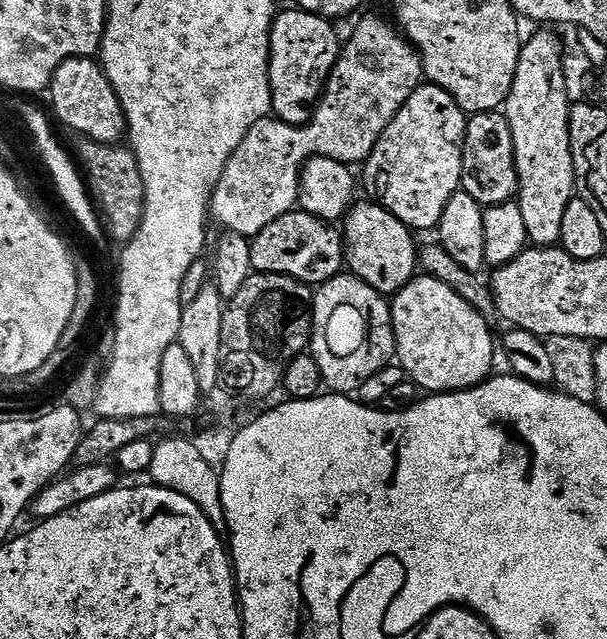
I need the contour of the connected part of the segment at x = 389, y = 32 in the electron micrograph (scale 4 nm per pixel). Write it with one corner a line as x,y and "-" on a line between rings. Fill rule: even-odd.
364,18
357,24
352,39
343,43
336,66
307,123
303,126
291,126
275,116
269,116
258,120
258,124
254,124
250,132
246,132
246,140
238,144
218,184
212,189
210,214
214,222
216,218
217,224
224,226
220,228
229,234
255,236
262,232
262,228
266,228
266,224
274,224
274,220
292,213
300,200
300,172
310,158
333,158
345,164
363,164
368,161
374,144
378,144
390,120
398,116
402,104
410,100
424,78
424,64
416,47
391,21
388,22
383,22
380,18

